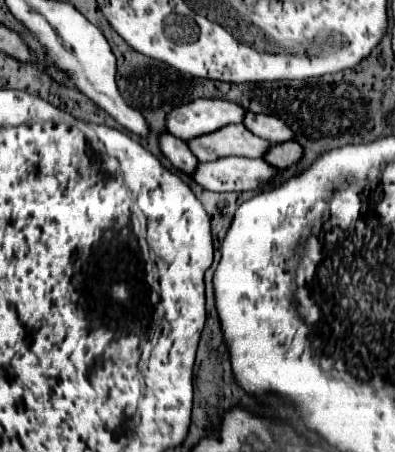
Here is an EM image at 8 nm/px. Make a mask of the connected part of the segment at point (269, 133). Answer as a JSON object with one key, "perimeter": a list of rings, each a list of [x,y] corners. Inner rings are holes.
{"perimeter":[[[247,111],[245,119],[243,119],[243,125],[249,131],[253,131],[253,135],[263,137],[269,143],[283,143],[283,141],[293,139],[293,131],[273,115],[263,115],[263,113],[255,115],[255,113]]]}

